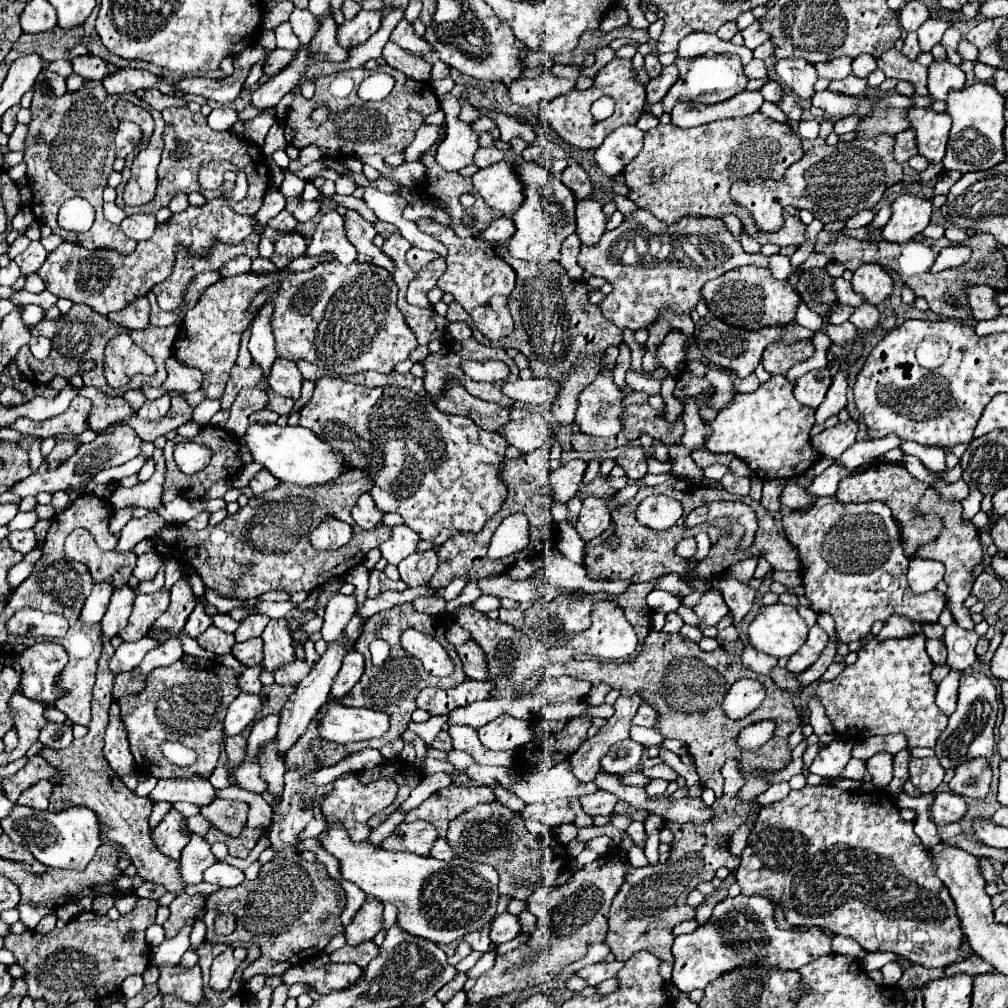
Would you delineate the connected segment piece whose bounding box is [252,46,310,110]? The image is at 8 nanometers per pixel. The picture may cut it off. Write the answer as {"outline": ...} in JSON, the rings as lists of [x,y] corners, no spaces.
{"outline":[[[300,46],[298,56],[294,58],[294,62],[282,70],[280,74],[276,74],[274,78],[270,78],[268,82],[260,84],[254,92],[252,92],[252,106],[258,110],[268,110],[274,108],[284,94],[288,94],[292,90],[292,86],[302,78],[302,74],[308,68],[308,46]]]}

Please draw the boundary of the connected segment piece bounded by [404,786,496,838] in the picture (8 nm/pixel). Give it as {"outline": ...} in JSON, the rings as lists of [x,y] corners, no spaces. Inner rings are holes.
{"outline":[[[448,786],[438,792],[434,792],[428,800],[424,800],[416,810],[406,814],[406,822],[426,820],[430,822],[440,838],[446,838],[448,822],[454,820],[458,814],[466,812],[468,808],[482,804],[482,802],[494,802],[494,792],[490,788],[464,788],[464,786]]]}

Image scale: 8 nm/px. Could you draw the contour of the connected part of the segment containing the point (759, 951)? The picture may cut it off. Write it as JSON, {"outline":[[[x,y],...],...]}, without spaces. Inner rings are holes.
{"outline":[[[736,896],[720,902],[708,920],[708,924],[698,926],[692,934],[678,936],[672,944],[674,970],[672,984],[680,992],[692,992],[696,988],[706,988],[714,978],[730,972],[738,966],[776,966],[782,970],[800,970],[808,962],[830,956],[830,936],[820,928],[810,928],[806,932],[778,930],[774,922],[774,904],[764,896]]]}

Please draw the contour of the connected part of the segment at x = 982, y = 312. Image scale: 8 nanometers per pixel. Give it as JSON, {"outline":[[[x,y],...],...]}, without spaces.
{"outline":[[[968,286],[968,304],[976,320],[992,320],[1002,316],[996,304],[996,290],[990,286]]]}

